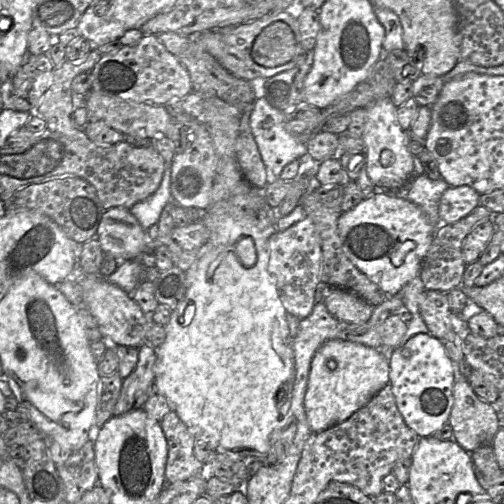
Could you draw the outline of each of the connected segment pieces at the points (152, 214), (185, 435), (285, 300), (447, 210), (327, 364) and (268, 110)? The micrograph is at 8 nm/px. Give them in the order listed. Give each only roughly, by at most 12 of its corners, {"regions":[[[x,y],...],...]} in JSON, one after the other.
{"regions":[[[171,163],[157,191],[129,210],[150,237],[171,200]],[[174,411],[160,422],[166,484],[205,474],[195,437]],[[306,216],[269,238],[269,273],[288,314],[315,305],[322,249]],[[449,186],[441,196],[439,217],[452,224],[480,205],[470,186]],[[333,339],[315,353],[312,432],[347,420],[389,384],[388,353]],[[264,97],[249,122],[267,183],[307,157],[303,139],[285,129],[285,113]]]}

